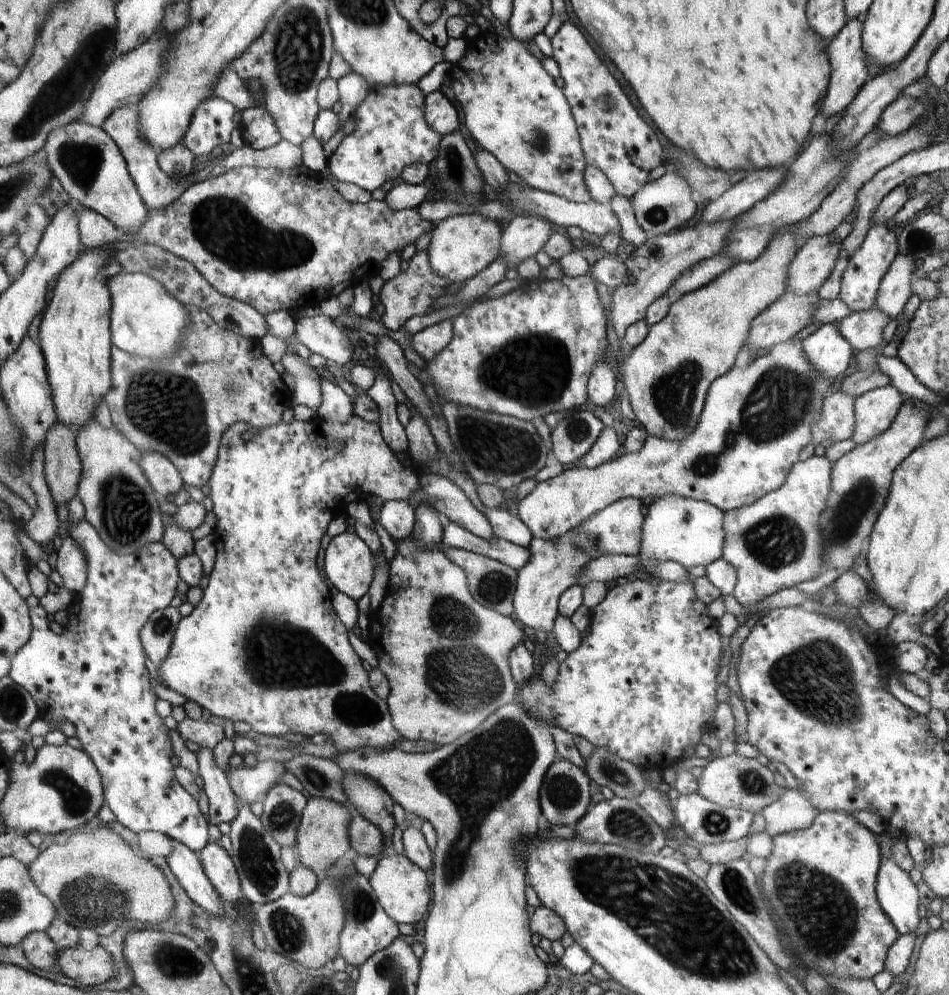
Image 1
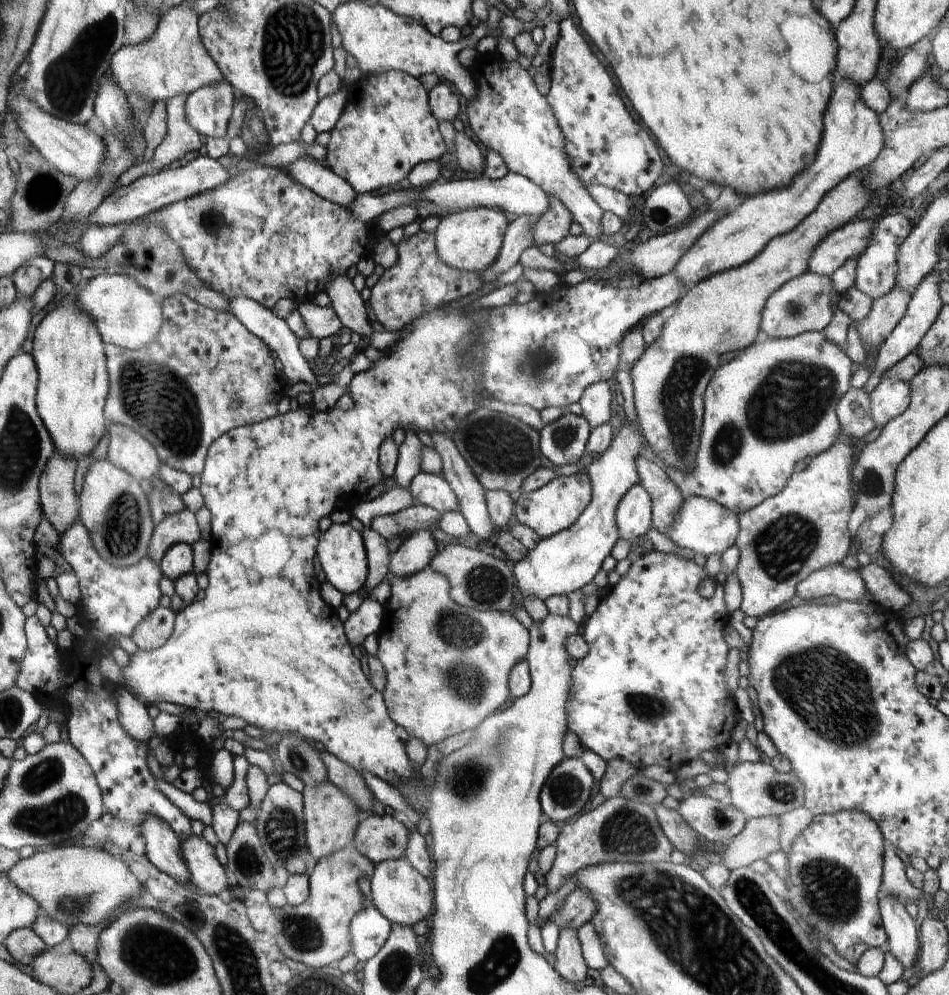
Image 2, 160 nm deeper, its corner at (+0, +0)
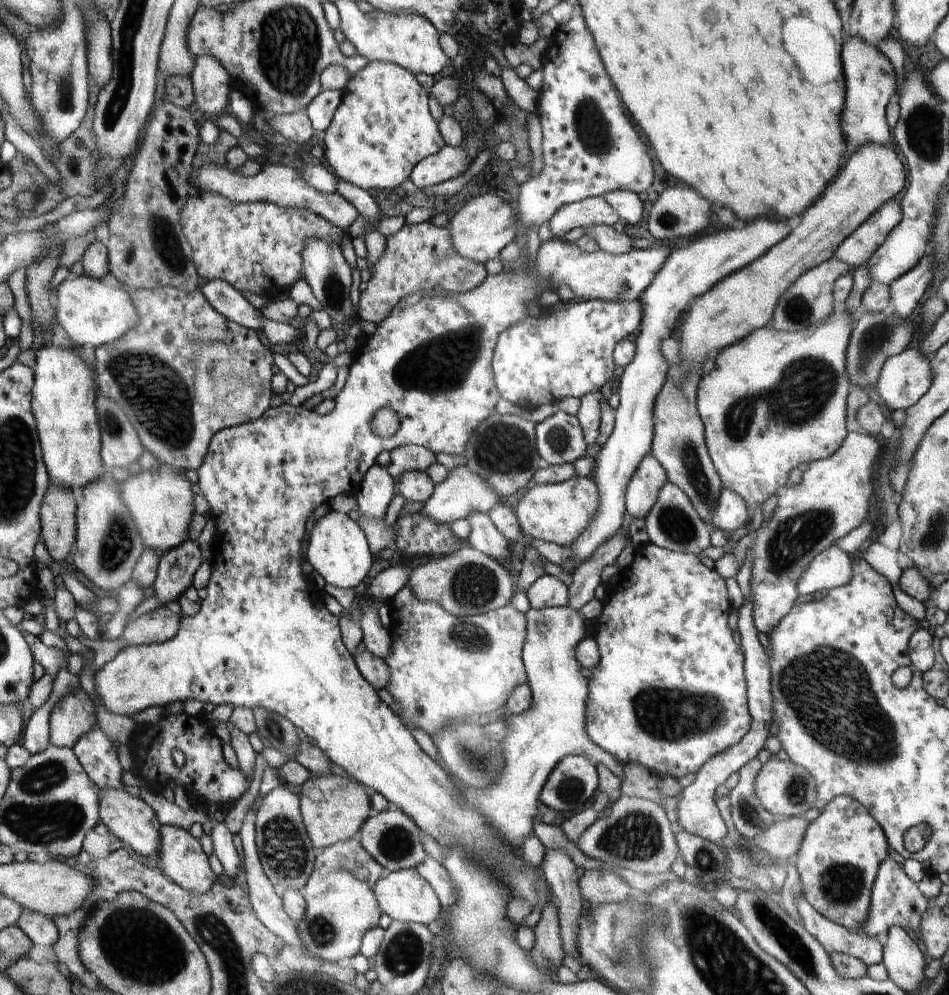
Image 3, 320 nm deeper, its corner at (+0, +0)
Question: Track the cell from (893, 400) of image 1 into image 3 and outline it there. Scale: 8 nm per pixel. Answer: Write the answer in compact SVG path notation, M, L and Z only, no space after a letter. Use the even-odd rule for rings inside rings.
M908 347L886 360L876 388L892 410L906 410L926 394L933 381L931 358L920 347Z

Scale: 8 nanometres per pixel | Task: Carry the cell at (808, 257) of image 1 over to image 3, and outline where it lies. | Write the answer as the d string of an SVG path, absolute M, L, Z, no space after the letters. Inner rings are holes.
M892 200L887 202L880 210L870 215L842 244L836 249L834 257L842 262L847 262L853 269L862 266L878 250L879 246L886 240L888 233L902 220L901 204Z

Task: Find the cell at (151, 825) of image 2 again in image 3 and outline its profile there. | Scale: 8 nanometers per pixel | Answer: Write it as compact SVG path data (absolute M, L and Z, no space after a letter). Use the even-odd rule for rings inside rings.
M98 789L100 796L101 819L104 826L108 827L110 833L116 838L129 844L132 850L142 856L158 858L158 845L160 840L159 823L156 813L140 797L135 797L125 790L120 789Z

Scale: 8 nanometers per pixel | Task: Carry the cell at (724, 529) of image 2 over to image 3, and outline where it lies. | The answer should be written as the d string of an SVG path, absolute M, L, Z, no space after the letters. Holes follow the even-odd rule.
M723 488L719 503L713 516L714 528L734 532L750 521L749 506L747 502L733 490Z

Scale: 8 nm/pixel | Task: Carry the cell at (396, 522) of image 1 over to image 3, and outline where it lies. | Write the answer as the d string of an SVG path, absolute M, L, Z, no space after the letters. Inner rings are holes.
M468 465L455 466L449 471L446 480L436 485L432 496L425 502L421 512L438 522L450 524L458 519L467 519L474 513L487 514L493 506L502 504L500 498L501 496L494 490L494 487L479 474L472 472Z

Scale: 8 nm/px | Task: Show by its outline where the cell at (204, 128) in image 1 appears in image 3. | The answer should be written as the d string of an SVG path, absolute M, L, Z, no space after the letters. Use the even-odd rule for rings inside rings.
M211 54L195 58L196 65L189 74L195 94L194 102L203 113L214 118L228 111L228 95L233 85L226 69Z

